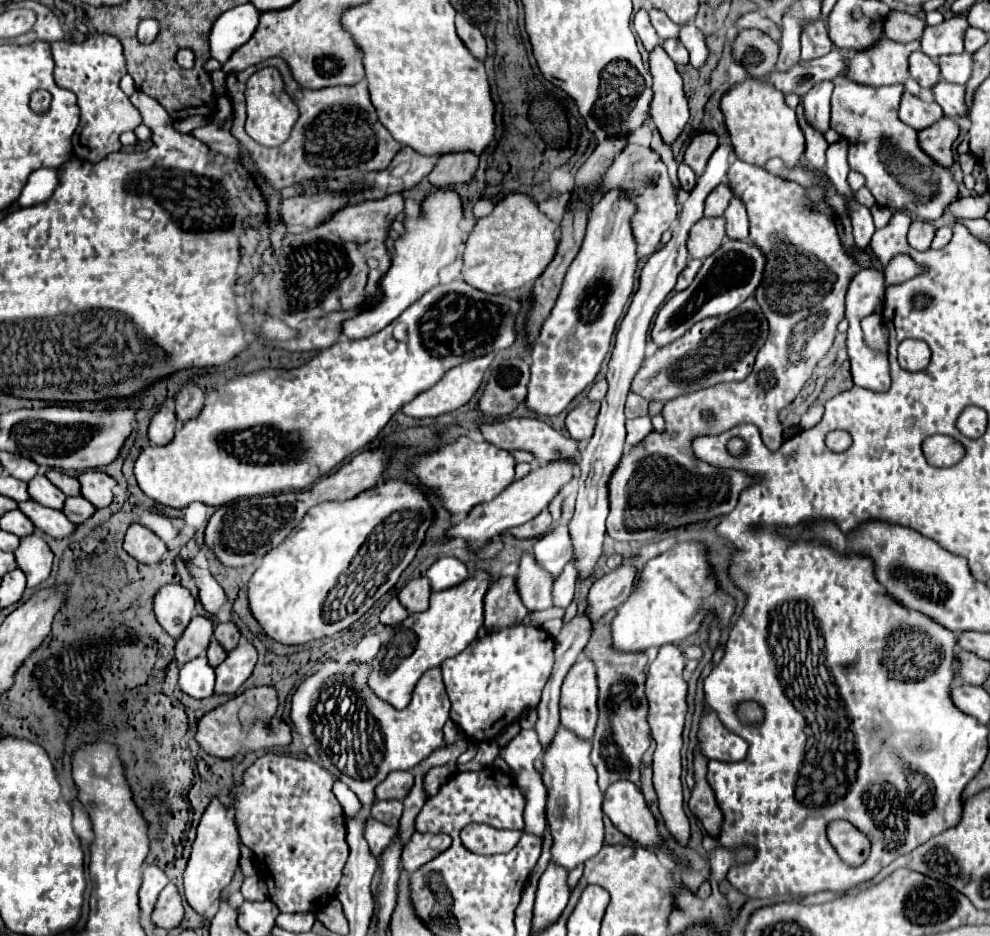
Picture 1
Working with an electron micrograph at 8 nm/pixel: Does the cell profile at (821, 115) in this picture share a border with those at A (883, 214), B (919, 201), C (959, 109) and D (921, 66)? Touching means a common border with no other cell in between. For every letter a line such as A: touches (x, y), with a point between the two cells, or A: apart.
A: apart
B: touches (830, 104)
C: apart
D: apart

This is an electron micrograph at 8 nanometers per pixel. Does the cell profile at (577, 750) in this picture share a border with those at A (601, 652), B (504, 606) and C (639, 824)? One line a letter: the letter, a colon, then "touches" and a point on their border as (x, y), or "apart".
A: touches (594, 767)
B: apart
C: touches (602, 803)

